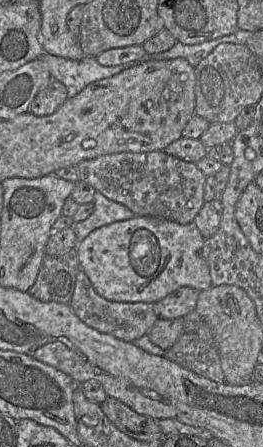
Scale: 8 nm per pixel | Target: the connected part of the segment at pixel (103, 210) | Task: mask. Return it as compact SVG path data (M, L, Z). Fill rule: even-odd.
M99 191L95 192L93 204L93 213L81 222L74 222L70 227L74 229L79 243L88 234L102 226L136 217L125 205L108 199Z

